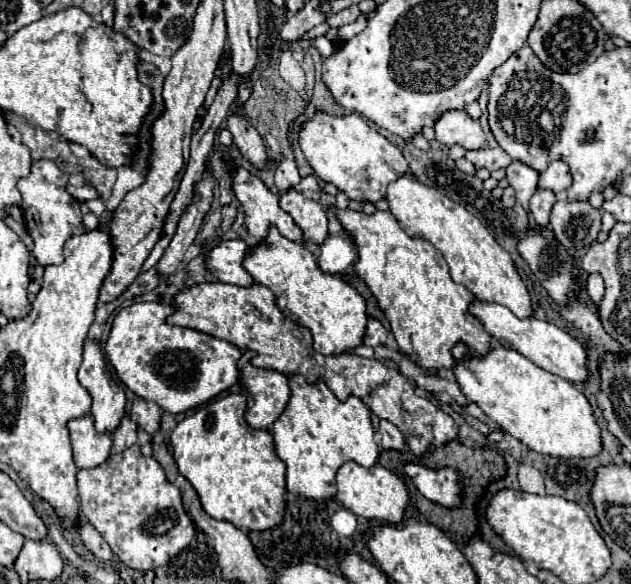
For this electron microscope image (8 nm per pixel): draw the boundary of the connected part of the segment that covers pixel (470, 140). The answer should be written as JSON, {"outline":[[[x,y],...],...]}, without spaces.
{"outline":[[[445,111],[441,119],[433,125],[435,139],[441,145],[461,145],[465,149],[481,149],[485,147],[485,135],[479,121],[471,119],[465,111]]]}

